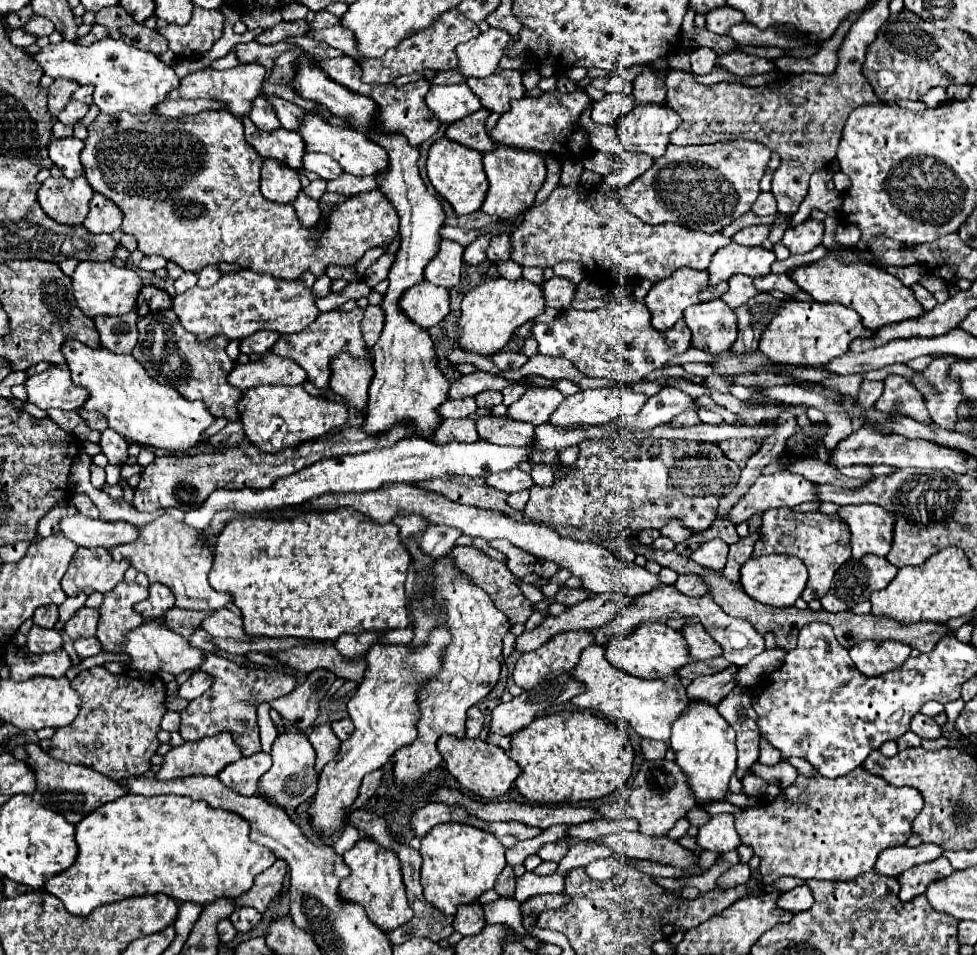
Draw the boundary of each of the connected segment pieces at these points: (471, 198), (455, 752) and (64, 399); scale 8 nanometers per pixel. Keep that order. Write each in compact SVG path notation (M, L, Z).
M442 137L430 147L426 169L434 189L454 207L458 215L474 213L484 203L484 195L488 191L488 179L482 167L482 155L478 151L462 147L460 143L450 141L448 137Z
M442 735L438 739L438 751L446 761L446 769L450 771L450 775L468 791L472 791L474 795L486 799L486 801L494 801L500 795L504 795L510 785L516 781L516 777L520 775L520 767L516 761L512 761L498 745L492 745L488 741L482 739L456 739L450 735Z
M52 365L48 371L32 375L24 385L28 391L28 401L40 409L56 407L64 411L78 411L86 399L86 389L72 383L66 365Z

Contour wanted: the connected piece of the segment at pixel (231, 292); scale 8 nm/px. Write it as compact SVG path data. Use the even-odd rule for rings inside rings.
M238 271L238 273L224 273L220 281L208 289L192 287L186 293L174 297L174 313L180 325L194 333L198 341L208 341L218 335L226 335L230 339L244 339L260 329L270 329L280 335L300 333L306 329L316 317L316 293L312 287L306 287L302 279L282 281L276 277L268 277L254 271Z

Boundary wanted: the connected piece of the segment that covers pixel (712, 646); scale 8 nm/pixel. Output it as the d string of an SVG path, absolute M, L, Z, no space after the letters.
M686 623L682 635L688 641L692 659L714 659L722 657L722 647L704 631L700 623Z

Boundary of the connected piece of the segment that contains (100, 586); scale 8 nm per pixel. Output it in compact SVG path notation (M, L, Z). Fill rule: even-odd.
M80 547L62 577L62 589L68 597L78 595L80 591L108 593L124 579L128 567L128 561L114 561L104 547Z

